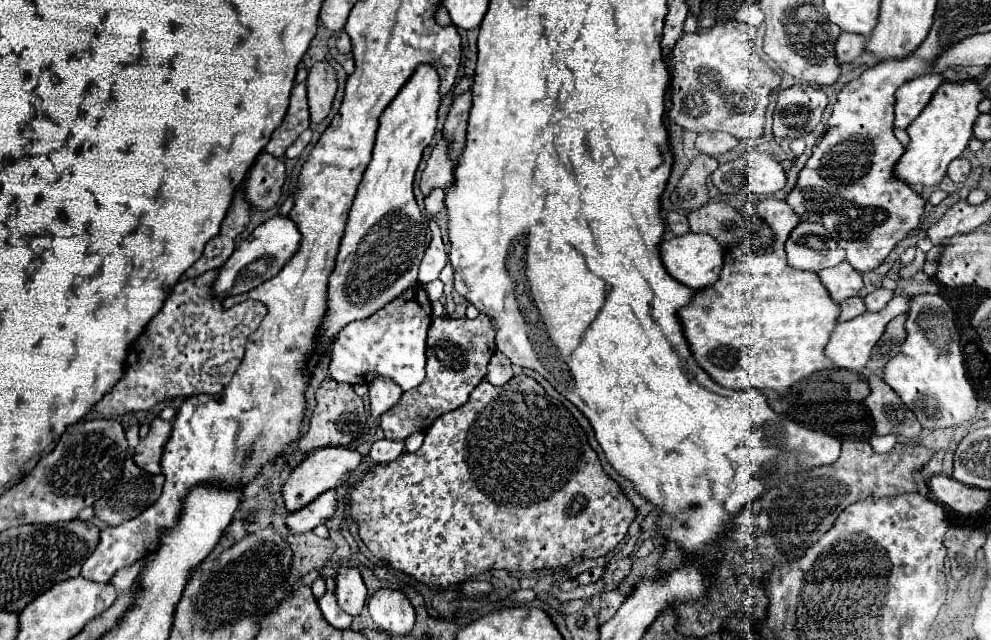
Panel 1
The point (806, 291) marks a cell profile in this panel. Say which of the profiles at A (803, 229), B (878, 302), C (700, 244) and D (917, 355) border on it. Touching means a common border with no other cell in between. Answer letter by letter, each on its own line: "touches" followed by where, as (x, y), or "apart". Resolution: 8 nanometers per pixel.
A: touches (786, 256)
B: apart
C: touches (717, 277)
D: apart

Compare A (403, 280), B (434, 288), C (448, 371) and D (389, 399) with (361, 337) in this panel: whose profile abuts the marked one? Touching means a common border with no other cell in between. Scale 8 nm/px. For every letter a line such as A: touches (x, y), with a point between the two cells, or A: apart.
A: touches (374, 313)
B: touches (425, 292)
C: touches (425, 359)
D: touches (390, 379)

